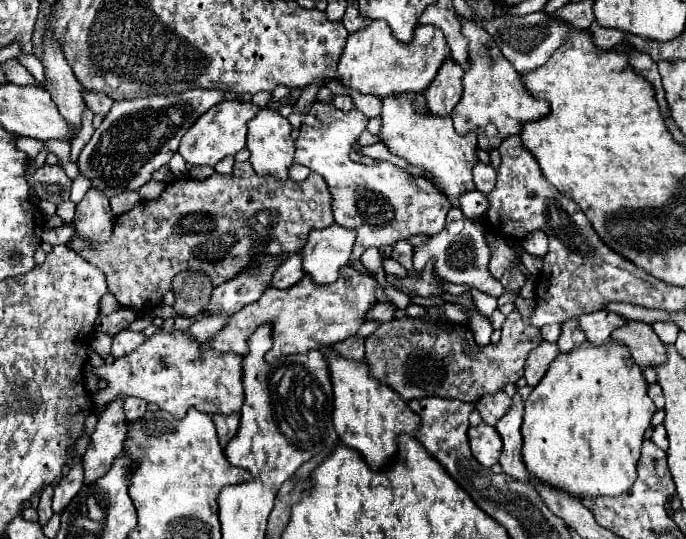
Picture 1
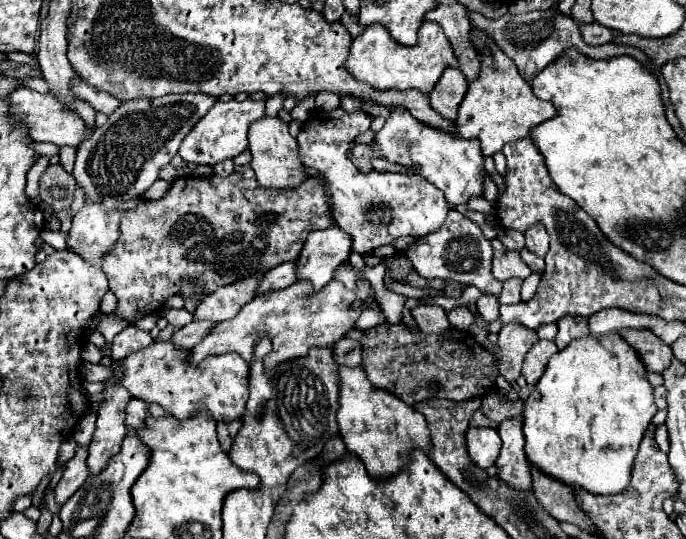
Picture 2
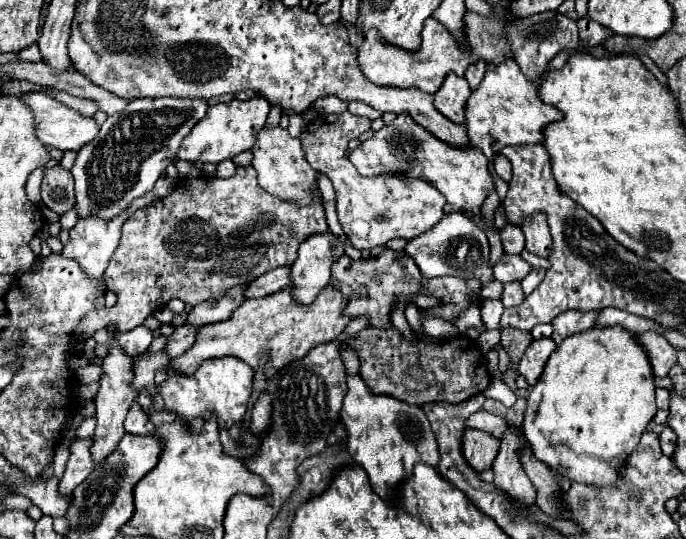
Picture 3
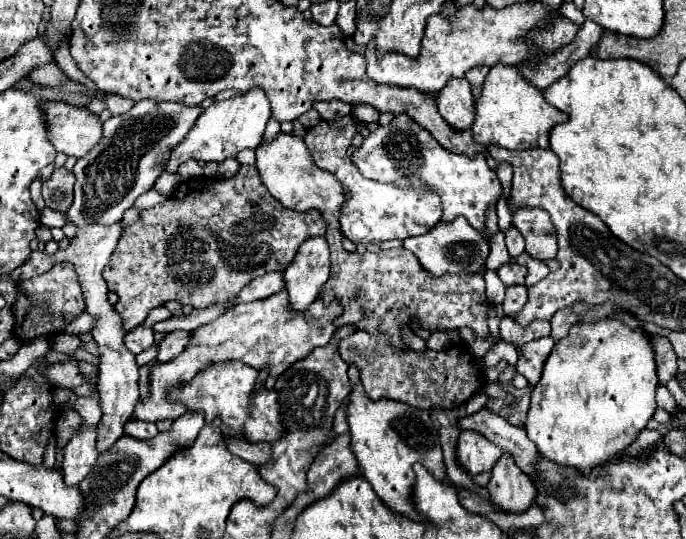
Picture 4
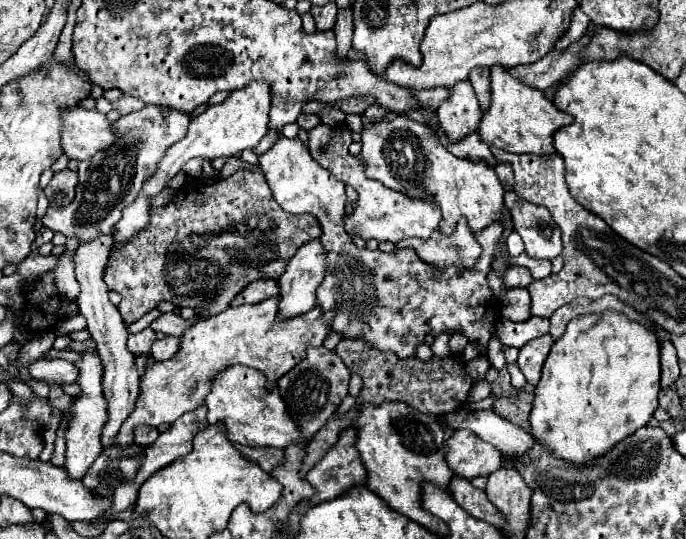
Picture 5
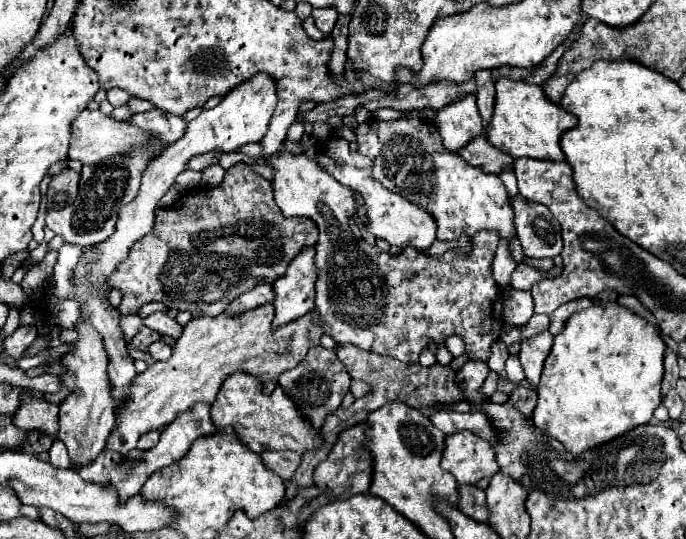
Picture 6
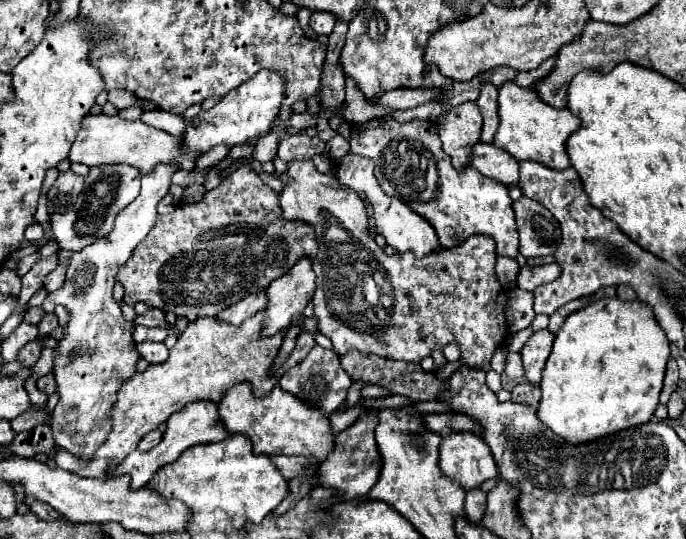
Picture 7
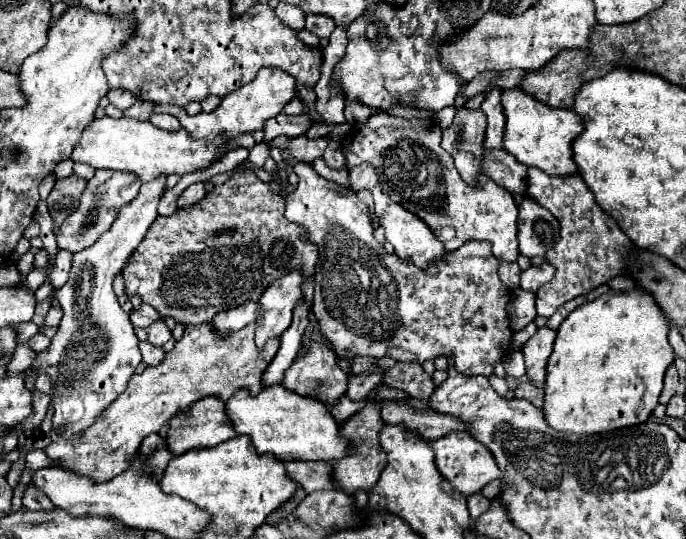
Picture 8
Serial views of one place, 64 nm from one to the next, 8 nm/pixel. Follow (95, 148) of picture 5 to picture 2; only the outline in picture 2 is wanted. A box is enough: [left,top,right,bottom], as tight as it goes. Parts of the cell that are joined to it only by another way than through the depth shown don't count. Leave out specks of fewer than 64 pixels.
[6,88,86,148]

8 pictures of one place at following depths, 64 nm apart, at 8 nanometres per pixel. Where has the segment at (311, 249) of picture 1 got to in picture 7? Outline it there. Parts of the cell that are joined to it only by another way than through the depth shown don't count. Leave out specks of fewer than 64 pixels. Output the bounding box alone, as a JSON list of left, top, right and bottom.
[260,258,314,336]

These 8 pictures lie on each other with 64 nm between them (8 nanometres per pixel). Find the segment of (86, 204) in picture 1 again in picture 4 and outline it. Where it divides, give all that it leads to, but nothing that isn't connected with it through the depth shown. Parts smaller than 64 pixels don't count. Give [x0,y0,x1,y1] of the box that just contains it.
[10,222,140,452]

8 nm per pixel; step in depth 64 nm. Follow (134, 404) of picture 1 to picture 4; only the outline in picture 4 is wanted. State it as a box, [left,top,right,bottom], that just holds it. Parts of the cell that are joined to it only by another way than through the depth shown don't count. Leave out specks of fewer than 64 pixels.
[126,420,158,440]

